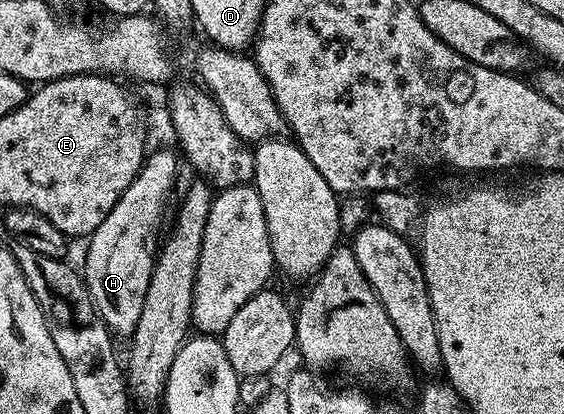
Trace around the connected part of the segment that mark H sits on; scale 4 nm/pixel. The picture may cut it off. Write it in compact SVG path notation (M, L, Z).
M155 151L152 155L150 152L144 158L143 168L137 173L129 189L121 193L117 205L109 209L109 217L105 217L105 221L101 221L101 225L97 225L95 232L86 240L87 252L83 255L83 267L81 266L83 284L89 289L93 305L115 337L119 335L130 337L137 329L137 320L141 317L141 309L145 306L145 293L149 293L149 281L155 268L157 248L161 243L159 226L163 223L163 214L167 211L167 198L175 187L175 178L179 175L179 163L181 164L180 156L172 151Z

